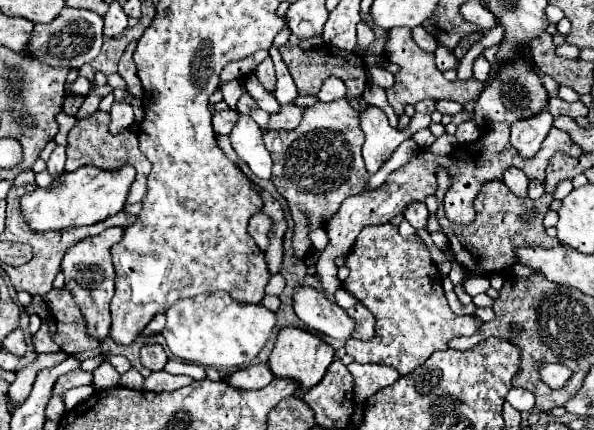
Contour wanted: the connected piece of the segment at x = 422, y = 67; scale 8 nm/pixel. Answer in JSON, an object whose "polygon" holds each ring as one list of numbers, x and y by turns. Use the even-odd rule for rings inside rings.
{"polygon":[[390,29,390,41,388,41,388,53,390,53,390,61,398,63,402,69,396,73,396,83,394,87,390,87,390,105,396,109,398,115,404,113,404,107,406,105,416,105,418,101,424,101,424,99,452,99,452,101,458,101,458,103,466,103,470,99,474,99,480,91,482,91,484,85,482,82,471,77,466,81,450,82,444,79,442,71,436,69,434,65,434,55,420,49,412,35,410,35,410,29]]}

